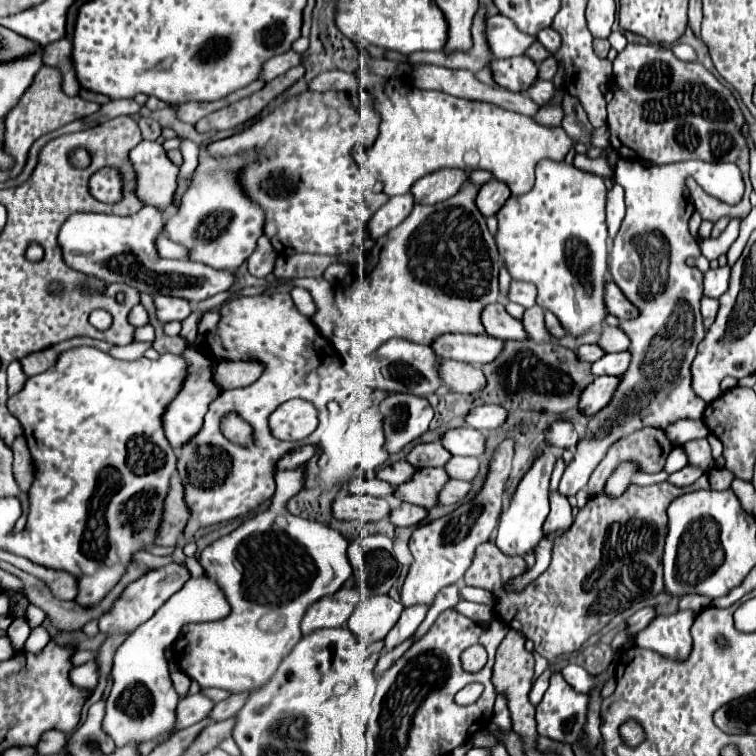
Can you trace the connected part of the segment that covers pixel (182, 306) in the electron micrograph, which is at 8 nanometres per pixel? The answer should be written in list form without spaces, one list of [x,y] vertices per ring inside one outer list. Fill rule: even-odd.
[[[155,295],[153,297],[155,309],[157,309],[157,319],[161,323],[169,321],[185,321],[191,315],[191,305],[185,299],[179,297],[169,297],[169,295]]]

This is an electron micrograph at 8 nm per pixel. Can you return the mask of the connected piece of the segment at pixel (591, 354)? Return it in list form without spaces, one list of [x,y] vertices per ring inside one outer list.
[[[581,345],[575,349],[575,353],[577,353],[579,361],[589,361],[589,363],[593,363],[593,361],[597,361],[597,357],[605,355],[603,349],[599,349],[597,345]]]

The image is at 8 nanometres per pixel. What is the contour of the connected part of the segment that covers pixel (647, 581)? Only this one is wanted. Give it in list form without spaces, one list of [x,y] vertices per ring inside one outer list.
[[[713,467],[711,471],[705,471],[691,487],[675,487],[671,483],[657,483],[649,487],[631,487],[625,497],[591,497],[587,505],[579,511],[575,517],[571,529],[557,539],[553,547],[553,559],[551,565],[523,591],[509,591],[505,589],[509,579],[515,579],[517,575],[523,575],[527,571],[523,557],[507,557],[503,555],[495,543],[487,541],[481,543],[475,549],[475,559],[469,567],[469,571],[463,575],[465,585],[481,587],[493,593],[495,597],[495,613],[515,631],[523,633],[527,639],[535,643],[535,651],[543,655],[547,661],[553,661],[555,657],[563,653],[577,651],[593,633],[603,629],[617,613],[631,607],[635,601],[647,601],[655,595],[665,591],[663,583],[663,545],[667,535],[667,507],[669,503],[679,497],[681,493],[687,493],[689,489],[727,489],[731,487],[733,475],[723,467]]]

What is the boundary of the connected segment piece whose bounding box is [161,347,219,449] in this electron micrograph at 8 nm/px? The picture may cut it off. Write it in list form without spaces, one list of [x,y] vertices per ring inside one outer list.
[[[187,347],[183,351],[183,357],[187,361],[187,369],[185,369],[185,379],[183,379],[183,387],[179,391],[179,395],[167,405],[161,421],[163,421],[163,431],[165,437],[169,441],[169,445],[173,449],[179,449],[183,445],[183,441],[187,441],[187,437],[193,437],[193,433],[197,433],[197,429],[201,429],[201,421],[203,415],[207,413],[209,403],[217,397],[219,387],[213,383],[213,373],[211,373],[211,361],[197,353],[195,349]]]

